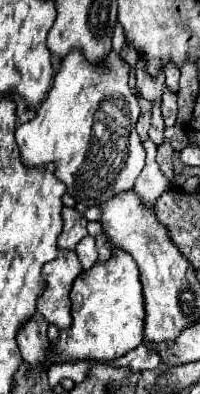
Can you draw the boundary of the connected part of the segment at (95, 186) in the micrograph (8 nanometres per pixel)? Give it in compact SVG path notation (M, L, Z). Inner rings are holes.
M70 49L36 117L16 129L16 143L24 163L28 167L54 163L68 193L86 207L132 189L144 167L144 147L136 133L140 107L128 85L128 73L130 65L114 49L102 63L92 63L80 49ZM104 127L106 141L100 141Z

